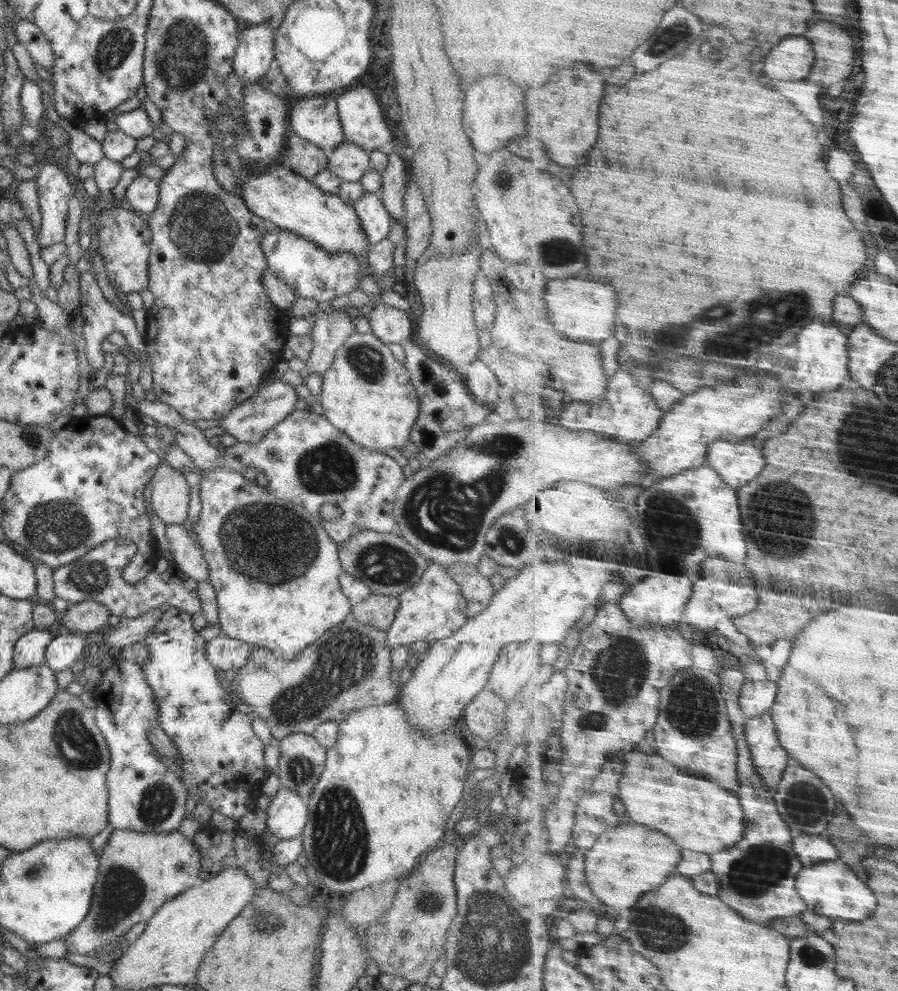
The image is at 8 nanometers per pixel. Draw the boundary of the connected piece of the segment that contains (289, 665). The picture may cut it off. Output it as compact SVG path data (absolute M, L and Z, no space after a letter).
M350 616L304 648L294 660L276 659L270 650L252 646L248 663L238 670L231 688L240 700L252 709L255 717L261 717L267 722L276 742L292 733L311 735L315 727L322 722L334 721L340 724L346 720L350 712L358 708L396 702L402 683L399 680L392 680L392 649L387 644L385 630L360 623Z

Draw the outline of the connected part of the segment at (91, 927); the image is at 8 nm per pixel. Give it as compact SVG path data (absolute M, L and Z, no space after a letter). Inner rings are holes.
M113 829L102 850L98 878L94 884L92 906L87 918L64 938L67 952L93 956L104 943L118 939L130 928L152 918L165 902L187 888L203 883L202 853L179 831L143 833L130 829Z

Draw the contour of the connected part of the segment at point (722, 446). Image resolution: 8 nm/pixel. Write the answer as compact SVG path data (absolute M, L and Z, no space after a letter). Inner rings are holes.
M722 439L711 445L706 464L720 471L724 481L741 489L753 484L768 466L766 452L756 439L744 441Z

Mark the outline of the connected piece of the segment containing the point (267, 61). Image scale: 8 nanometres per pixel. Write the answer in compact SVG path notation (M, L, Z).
M268 20L257 25L250 25L239 34L233 60L233 70L244 84L257 82L269 66L274 64L274 28Z

